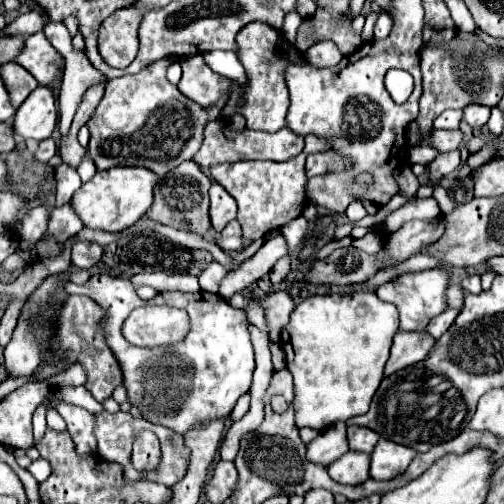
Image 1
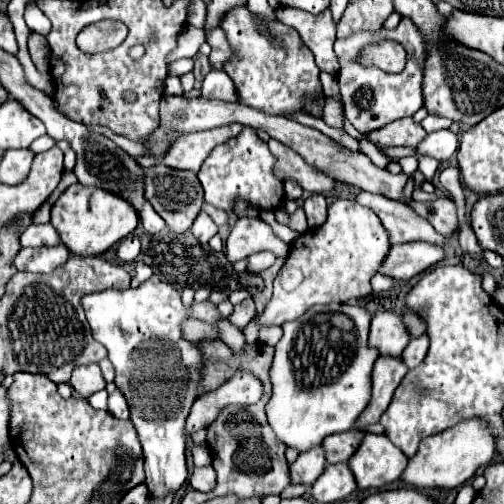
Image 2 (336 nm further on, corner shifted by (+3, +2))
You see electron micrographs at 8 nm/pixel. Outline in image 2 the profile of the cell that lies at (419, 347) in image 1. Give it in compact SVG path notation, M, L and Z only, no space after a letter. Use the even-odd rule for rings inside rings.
M380 356L376 360L374 370L372 370L372 398L370 398L368 406L364 408L364 412L360 414L356 428L364 430L368 424L374 424L380 420L382 412L388 408L392 394L398 388L400 380L404 378L406 372L408 372L408 368L404 366L402 358Z

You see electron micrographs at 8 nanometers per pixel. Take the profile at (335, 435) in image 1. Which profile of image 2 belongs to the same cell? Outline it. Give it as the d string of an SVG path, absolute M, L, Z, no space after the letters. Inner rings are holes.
M314 446L312 450L300 454L290 464L290 476L294 484L314 484L324 472L324 468L326 468L324 446Z

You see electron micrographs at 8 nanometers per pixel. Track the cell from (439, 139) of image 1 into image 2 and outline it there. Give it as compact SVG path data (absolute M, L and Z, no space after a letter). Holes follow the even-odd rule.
M400 118L380 130L370 132L368 136L376 144L382 144L382 146L412 146L412 148L416 148L426 138L426 132L412 118Z

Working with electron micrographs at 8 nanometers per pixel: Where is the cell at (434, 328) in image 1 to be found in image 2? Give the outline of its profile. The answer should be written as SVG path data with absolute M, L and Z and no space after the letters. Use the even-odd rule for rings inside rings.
M422 334L422 336L418 336L418 338L412 338L410 344L408 344L408 346L404 348L404 352L402 352L404 364L406 364L408 368L416 368L416 366L424 360L424 356L426 356L426 352L428 352L428 346L430 346L428 334Z

